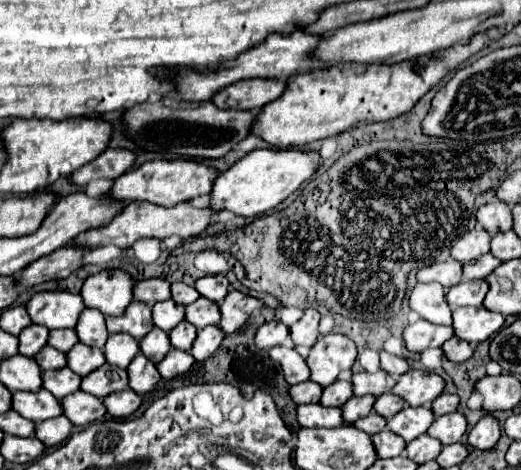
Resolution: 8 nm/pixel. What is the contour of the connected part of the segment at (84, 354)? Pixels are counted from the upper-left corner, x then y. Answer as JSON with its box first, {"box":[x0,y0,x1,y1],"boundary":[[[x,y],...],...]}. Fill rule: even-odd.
{"box":[68,343,106,377],"boundary":[[[76,343],[68,355],[68,369],[72,369],[76,375],[80,377],[86,377],[88,373],[92,373],[94,369],[98,369],[100,365],[106,363],[104,359],[104,353],[100,349],[94,349],[94,347],[84,347],[82,343]]]}

